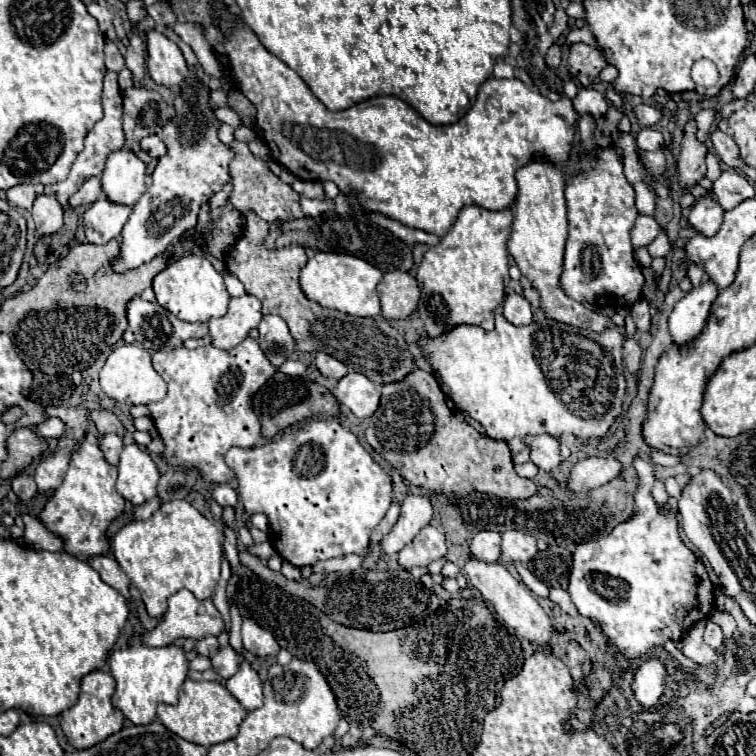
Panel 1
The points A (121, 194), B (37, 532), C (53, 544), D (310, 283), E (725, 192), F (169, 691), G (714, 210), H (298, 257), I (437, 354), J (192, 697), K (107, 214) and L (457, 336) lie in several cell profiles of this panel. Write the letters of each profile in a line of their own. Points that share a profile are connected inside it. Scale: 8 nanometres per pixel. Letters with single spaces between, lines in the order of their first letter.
A
B C
D
E
F
G
H
I L
J
K

